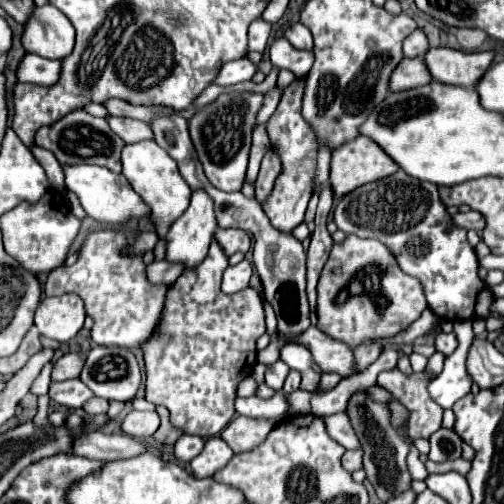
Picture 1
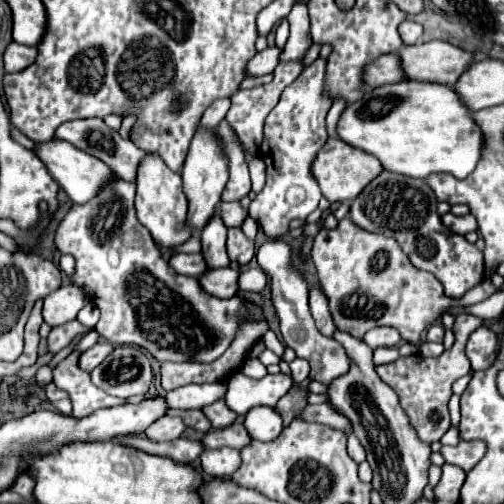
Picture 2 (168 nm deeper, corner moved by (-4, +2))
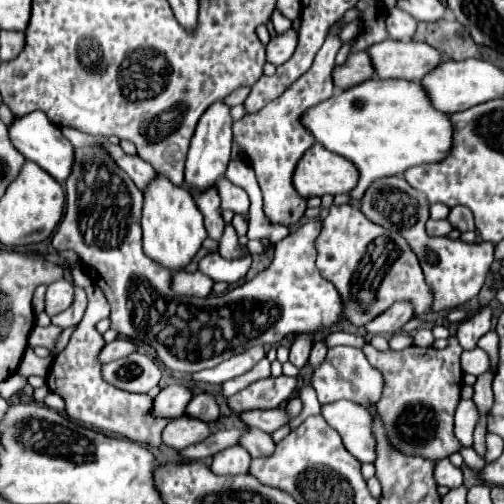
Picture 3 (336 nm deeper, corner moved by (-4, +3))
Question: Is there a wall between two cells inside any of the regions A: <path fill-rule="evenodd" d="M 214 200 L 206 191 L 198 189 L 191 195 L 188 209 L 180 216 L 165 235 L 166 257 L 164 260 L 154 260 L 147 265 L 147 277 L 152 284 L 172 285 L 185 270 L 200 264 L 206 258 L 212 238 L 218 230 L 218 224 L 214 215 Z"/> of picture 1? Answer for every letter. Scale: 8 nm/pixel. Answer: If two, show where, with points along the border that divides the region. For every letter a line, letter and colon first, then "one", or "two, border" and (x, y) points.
A: two, border (165, 259), (180, 261), (187, 269)

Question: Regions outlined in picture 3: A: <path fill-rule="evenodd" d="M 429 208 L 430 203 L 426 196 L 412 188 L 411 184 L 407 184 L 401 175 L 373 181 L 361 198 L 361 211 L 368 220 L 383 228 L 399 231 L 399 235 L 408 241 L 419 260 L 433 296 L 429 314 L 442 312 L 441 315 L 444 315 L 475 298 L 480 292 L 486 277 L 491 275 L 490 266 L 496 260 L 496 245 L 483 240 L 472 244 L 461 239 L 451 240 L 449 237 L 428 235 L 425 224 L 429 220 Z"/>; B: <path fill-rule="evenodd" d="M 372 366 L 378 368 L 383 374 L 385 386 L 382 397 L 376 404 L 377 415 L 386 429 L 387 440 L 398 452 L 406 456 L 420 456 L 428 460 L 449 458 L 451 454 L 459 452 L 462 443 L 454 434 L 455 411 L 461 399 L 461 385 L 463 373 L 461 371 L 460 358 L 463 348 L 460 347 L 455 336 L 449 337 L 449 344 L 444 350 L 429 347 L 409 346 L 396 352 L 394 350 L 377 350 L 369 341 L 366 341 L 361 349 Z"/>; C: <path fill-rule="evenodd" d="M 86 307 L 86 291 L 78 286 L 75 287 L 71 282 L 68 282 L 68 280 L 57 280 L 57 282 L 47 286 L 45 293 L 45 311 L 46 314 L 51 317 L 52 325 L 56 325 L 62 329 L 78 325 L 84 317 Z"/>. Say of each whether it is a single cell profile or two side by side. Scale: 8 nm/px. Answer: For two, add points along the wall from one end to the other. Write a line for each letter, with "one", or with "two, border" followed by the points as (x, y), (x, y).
A: one
B: one
C: two, border (74, 286), (71, 304), (60, 313), (54, 314), (51, 317)

